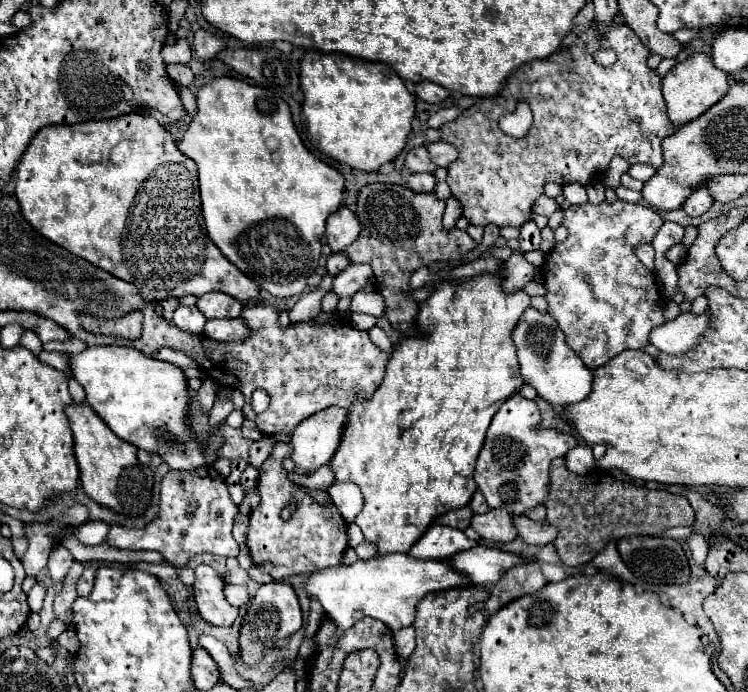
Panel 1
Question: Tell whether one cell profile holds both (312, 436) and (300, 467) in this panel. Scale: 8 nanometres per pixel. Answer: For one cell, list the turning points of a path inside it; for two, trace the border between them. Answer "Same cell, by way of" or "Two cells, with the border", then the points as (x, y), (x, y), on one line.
Same cell, by way of (308, 451)

